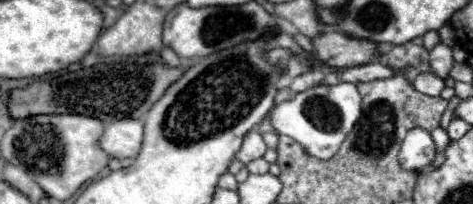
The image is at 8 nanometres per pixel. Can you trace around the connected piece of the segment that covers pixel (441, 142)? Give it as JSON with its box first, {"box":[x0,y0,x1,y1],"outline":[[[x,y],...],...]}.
{"box":[431,126,450,167],"outline":[[[440,126],[432,131],[431,136],[437,148],[436,159],[434,159],[434,163],[432,163],[432,165],[434,165],[434,167],[440,167],[440,163],[444,163],[446,159],[445,149],[448,147],[450,139],[447,132]]]}

